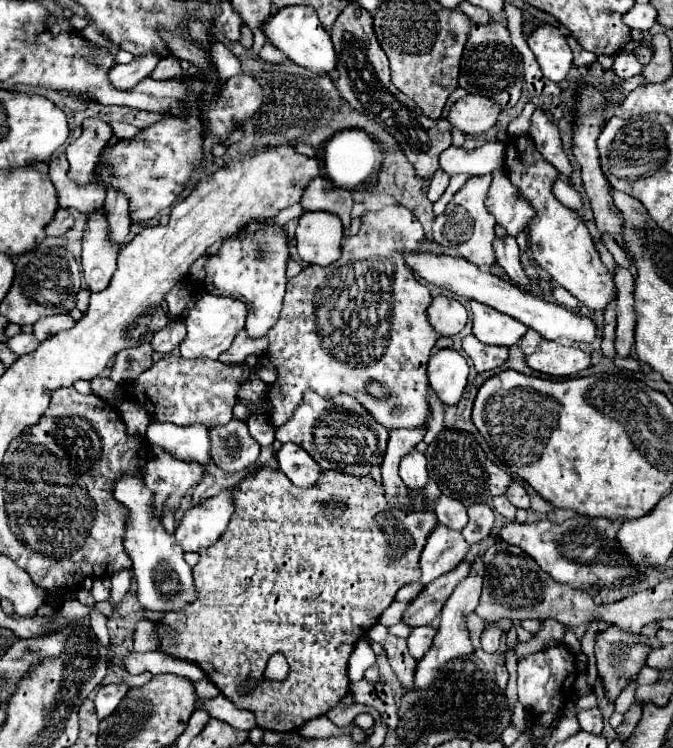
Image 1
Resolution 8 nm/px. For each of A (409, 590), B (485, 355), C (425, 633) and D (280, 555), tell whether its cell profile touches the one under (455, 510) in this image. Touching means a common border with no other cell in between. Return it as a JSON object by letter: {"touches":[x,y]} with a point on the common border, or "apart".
{"A":"apart","B":"apart","C":"apart","D":{"touches":[435,514]}}

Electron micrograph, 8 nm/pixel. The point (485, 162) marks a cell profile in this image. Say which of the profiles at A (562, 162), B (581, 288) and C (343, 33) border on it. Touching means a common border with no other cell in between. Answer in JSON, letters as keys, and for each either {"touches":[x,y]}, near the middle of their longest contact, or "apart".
{"A":"apart","B":{"touches":[505,157]},"C":{"touches":[440,155]}}

